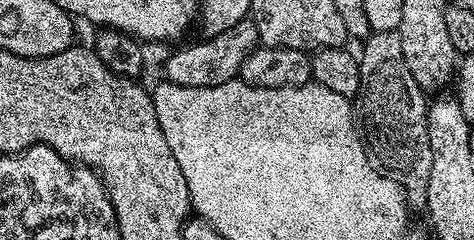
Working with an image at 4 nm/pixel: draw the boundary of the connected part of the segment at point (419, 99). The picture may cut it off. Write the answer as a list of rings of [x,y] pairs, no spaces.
[[[372,31],[362,40],[363,52],[358,52],[361,85],[353,107],[357,112],[357,127],[366,151],[369,165],[379,175],[389,177],[406,193],[408,206],[421,211],[427,206],[429,174],[433,167],[433,153],[429,144],[427,125],[428,96],[423,88],[413,81],[409,65],[405,65],[405,53],[401,53],[401,37],[398,31]]]

